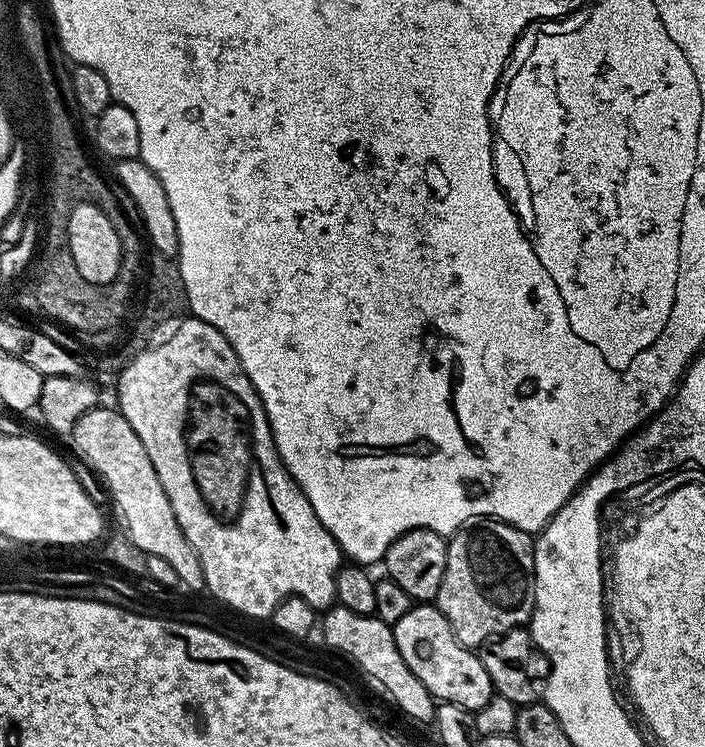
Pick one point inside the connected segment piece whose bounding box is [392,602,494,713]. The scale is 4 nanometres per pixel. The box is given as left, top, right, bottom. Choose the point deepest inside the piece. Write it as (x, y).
(454, 675)

